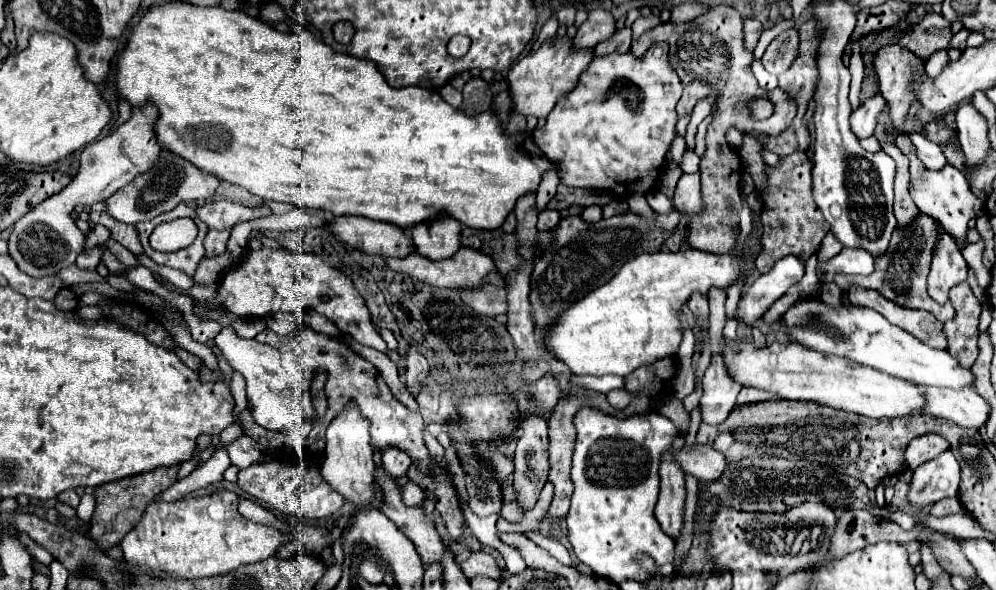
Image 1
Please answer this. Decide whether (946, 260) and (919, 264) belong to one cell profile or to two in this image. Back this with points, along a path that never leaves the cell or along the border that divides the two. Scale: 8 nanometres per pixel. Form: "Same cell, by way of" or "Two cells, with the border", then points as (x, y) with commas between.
Two cells, with the border (947, 235), (941, 235), (939, 238), (935, 256), (931, 260), (927, 288), (928, 295), (936, 303), (944, 305), (950, 300)

